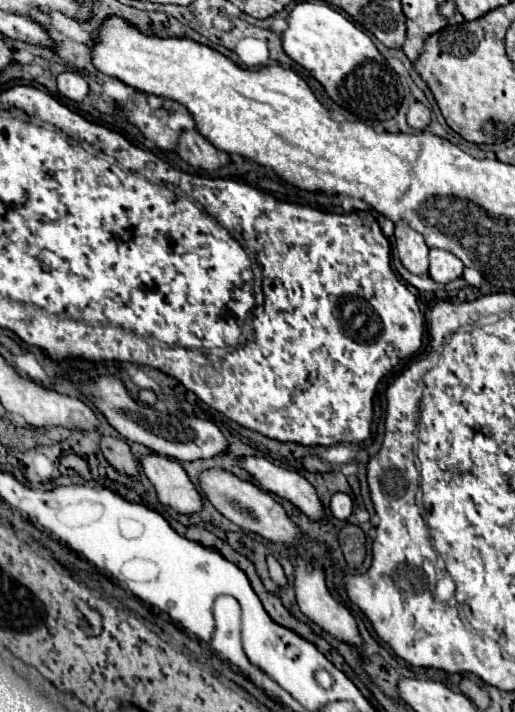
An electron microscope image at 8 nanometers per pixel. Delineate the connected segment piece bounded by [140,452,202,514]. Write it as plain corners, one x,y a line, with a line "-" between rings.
152,452
140,458
140,468
156,488
156,494
164,506
170,506
180,514
194,514
202,508
202,496
190,482
180,462

